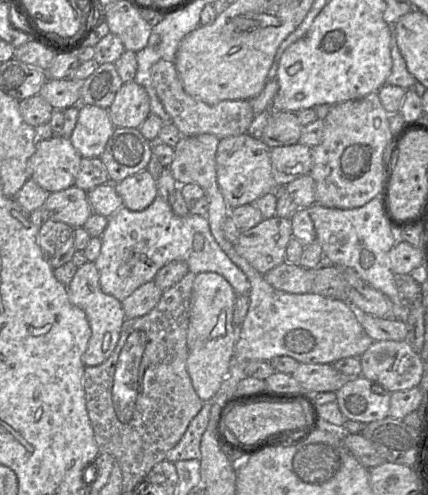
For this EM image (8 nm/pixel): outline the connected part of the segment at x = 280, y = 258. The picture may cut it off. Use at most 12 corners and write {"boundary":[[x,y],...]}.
{"boundary":[[291,219],[242,231],[234,247],[265,274],[285,261]]}

